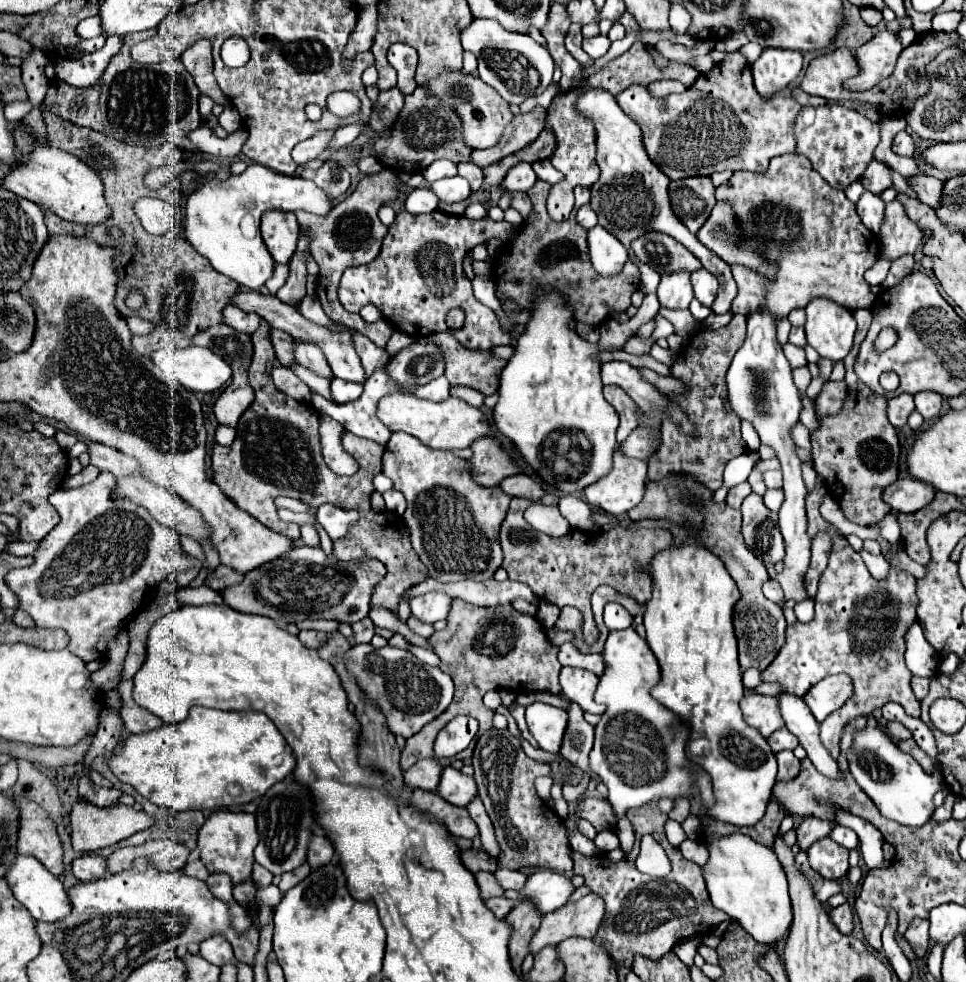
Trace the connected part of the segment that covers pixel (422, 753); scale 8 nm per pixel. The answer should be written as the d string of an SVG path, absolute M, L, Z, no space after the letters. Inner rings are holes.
M453 599L447 621L447 629L435 631L435 637L427 641L433 647L433 653L439 657L439 669L451 675L455 683L455 697L447 711L443 711L443 715L439 715L417 735L407 739L407 745L401 751L403 771L407 771L419 759L434 757L433 745L437 733L457 715L469 715L477 719L477 736L491 729L495 712L483 705L483 695L489 689L505 689L518 694L532 690L554 695L561 693L559 674L562 665L557 658L559 648L547 641L545 629L535 617L517 613L509 603L499 607L477 607L463 599ZM545 675L547 681L543 681Z

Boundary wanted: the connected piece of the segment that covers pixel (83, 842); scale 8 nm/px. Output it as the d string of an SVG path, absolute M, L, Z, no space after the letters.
M77 801L73 811L71 811L71 841L73 841L73 849L75 851L97 851L97 849L103 849L103 847L109 847L109 845L115 845L123 839L129 839L131 835L151 827L155 823L155 817L147 815L145 811L137 811L133 807L127 807L127 805L111 805L111 807L93 807L91 803L83 803L83 801Z

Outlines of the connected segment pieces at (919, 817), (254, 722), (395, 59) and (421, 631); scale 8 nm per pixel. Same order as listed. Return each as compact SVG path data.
M875 719L853 735L853 747L847 751L847 763L849 773L871 797L883 817L911 827L921 827L927 819L931 819L935 811L933 795L941 789L941 781L935 775L927 775L911 755L903 753Z
M197 705L189 711L189 717L177 725L165 723L147 733L129 735L129 739L123 739L119 751L115 751L109 759L109 769L119 781L133 785L139 795L155 805L163 805L173 811L205 811L259 799L269 787L273 787L273 783L285 779L295 769L295 757L273 721L263 713L219 711Z
M405 43L391 45L389 49L389 63L397 71L399 81L397 87L403 95L409 95L415 91L415 67L417 67L417 51Z
M413 617L407 621L407 625L409 625L409 627L411 627L411 629L417 633L417 635L423 635L423 637L431 637L431 635L433 635L433 631L435 631L435 629L433 629L433 625L421 623L421 621L413 619Z

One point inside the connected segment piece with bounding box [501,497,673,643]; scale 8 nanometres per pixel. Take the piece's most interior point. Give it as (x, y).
(565, 571)

